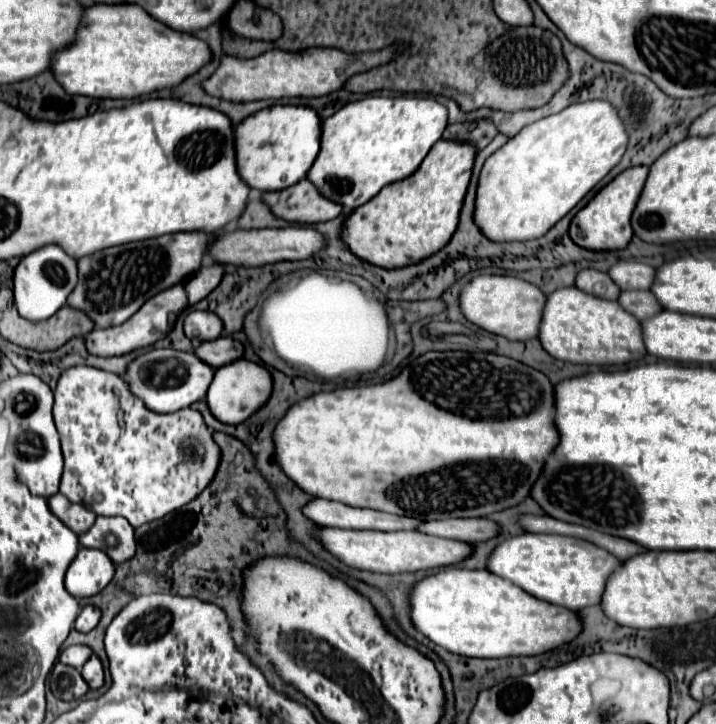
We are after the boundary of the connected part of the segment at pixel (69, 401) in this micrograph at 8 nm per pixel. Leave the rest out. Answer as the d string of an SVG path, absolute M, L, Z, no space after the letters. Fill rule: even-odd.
M86 365L62 371L54 389L54 421L64 453L60 493L66 495L70 503L90 507L96 515L120 515L128 519L134 529L188 505L200 495L202 487L210 485L218 471L220 451L200 411L188 407L170 415L154 415L154 411L146 411L142 399L130 395L126 379L110 371Z

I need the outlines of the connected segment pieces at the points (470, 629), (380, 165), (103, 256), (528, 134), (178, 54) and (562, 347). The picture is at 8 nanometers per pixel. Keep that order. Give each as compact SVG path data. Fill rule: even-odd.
M446 567L416 583L410 603L414 625L434 643L464 657L500 659L542 655L570 643L582 633L582 619L576 611L542 603L490 571Z
M364 97L322 121L322 147L308 179L320 195L352 211L384 185L410 177L446 129L446 107L418 97Z
M178 233L162 235L148 241L116 245L86 255L78 259L78 285L74 287L66 303L74 309L84 311L96 327L104 329L112 325L122 325L150 297L194 275L194 271L198 271L198 267L202 265L208 241L210 235L204 233Z
M586 101L566 107L560 113L544 117L526 125L518 135L508 139L496 153L492 153L478 179L474 223L490 241L530 241L546 235L608 171L622 159L628 135L608 101Z
M100 3L86 9L76 41L54 55L52 71L66 93L96 99L134 99L180 85L210 61L212 51L206 41L158 23L142 7Z
M578 287L558 289L548 295L540 325L540 341L552 357L576 365L622 365L646 355L642 323L624 311L618 301L588 295Z

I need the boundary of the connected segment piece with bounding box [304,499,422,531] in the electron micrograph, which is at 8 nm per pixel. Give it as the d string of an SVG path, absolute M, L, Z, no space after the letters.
M314 499L304 507L304 515L318 525L342 527L342 529L380 529L380 531L402 531L418 529L420 519L390 515L374 509L358 509L338 501Z

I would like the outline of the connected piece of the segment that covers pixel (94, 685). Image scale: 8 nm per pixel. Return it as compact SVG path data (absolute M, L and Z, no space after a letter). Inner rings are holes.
M92 655L88 663L82 667L82 677L90 685L90 689L100 689L104 685L104 669L96 655Z

